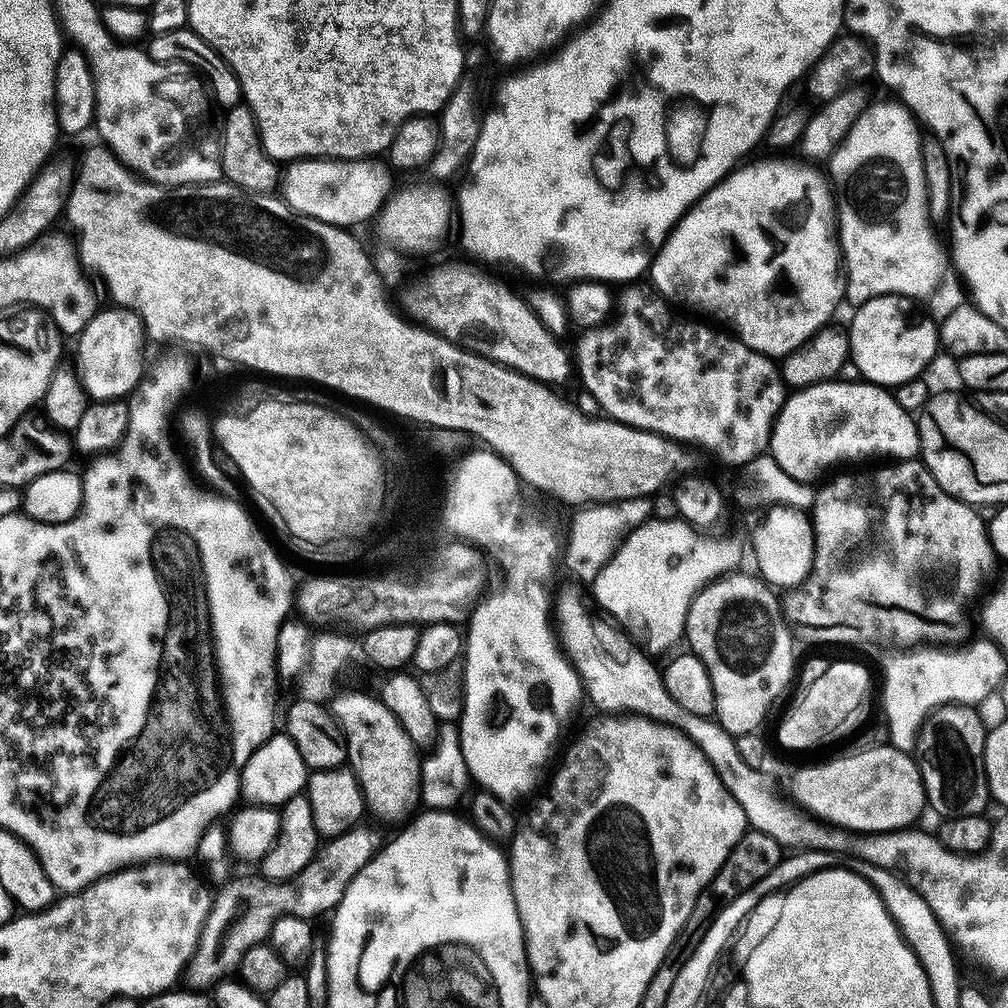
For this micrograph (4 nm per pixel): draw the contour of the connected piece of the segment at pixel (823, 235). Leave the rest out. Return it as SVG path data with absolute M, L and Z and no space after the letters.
M756 160L753 164L745 163L729 172L676 223L672 233L666 238L666 242L654 253L650 265L650 277L652 276L653 284L651 287L665 300L681 309L693 308L694 311L701 312L701 314L696 313L701 317L713 316L714 319L729 324L724 326L731 329L737 340L750 346L750 350L773 358L789 356L794 349L806 343L815 332L820 331L831 321L828 319L835 314L840 300L842 304L845 299L846 273L842 267L842 249L838 243L838 232L834 227L834 192L825 173L823 176L816 169L819 167L808 162L803 163L791 164L788 160Z

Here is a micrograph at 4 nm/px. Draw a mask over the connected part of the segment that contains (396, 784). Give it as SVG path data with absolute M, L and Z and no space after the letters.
M344 692L341 696L333 695L330 700L330 711L344 732L348 747L347 763L360 784L367 811L381 816L384 820L401 819L400 821L403 821L405 818L411 817L417 811L416 804L418 806L421 803L422 756L415 742L410 738L410 734L406 734L406 730L398 722L398 718L394 718L391 710L375 695L367 696L364 692Z

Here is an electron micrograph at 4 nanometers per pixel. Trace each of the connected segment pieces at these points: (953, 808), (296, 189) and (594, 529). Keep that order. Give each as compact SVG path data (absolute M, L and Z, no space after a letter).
M945 704L943 708L936 709L920 729L918 763L920 776L924 780L926 804L929 809L933 808L940 818L978 816L985 811L984 807L990 804L990 781L986 778L984 769L986 723L984 724L983 718L976 711L975 707L966 704Z
M380 158L293 160L282 172L282 199L292 211L302 216L318 218L327 224L351 229L352 224L360 224L383 209L388 197L394 192L391 174L393 175L389 165Z
M651 499L618 500L614 504L593 504L579 509L580 518L576 520L572 539L572 548L564 548L562 560L568 563L568 568L580 580L591 582L596 575L608 565L612 555L620 549L620 544L635 528L648 523L652 516Z

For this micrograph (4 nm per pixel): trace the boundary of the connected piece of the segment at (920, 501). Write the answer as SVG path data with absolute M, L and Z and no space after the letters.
M913 458L911 460L901 460L899 462L888 462L885 468L876 468L873 472L856 472L853 476L836 476L824 489L820 492L820 497L816 500L816 505L810 508L810 519L812 522L812 533L816 535L816 549L814 550L814 558L812 559L813 575L809 576L802 585L804 592L797 591L796 604L800 607L800 620L808 628L816 628L812 632L812 636L816 640L836 640L841 636L848 644L856 644L859 640L865 640L866 643L872 644L879 638L880 632L884 636L893 636L900 644L908 644L904 646L916 646L921 642L944 642L940 640L956 640L964 632L964 607L968 604L968 599L976 592L976 587L980 584L980 579L984 576L984 567L987 566L991 560L994 560L994 553L992 551L992 544L988 541L988 530L986 527L985 517L980 517L975 507L970 504L965 504L963 500L954 498L950 494L946 494L946 490L942 490L942 486L938 486L938 482L934 478L934 474L930 474L930 470L919 459Z

